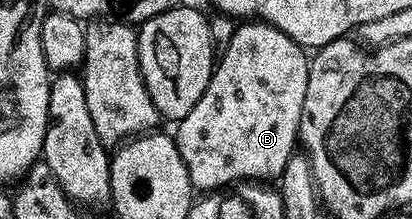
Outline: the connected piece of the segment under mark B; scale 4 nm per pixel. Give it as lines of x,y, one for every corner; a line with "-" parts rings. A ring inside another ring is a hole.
242,21
235,26
232,41
221,52
204,97
192,105
192,113
176,123
180,157
188,165
188,177
195,189
209,193
243,181
274,181
281,176
299,146
298,130
304,93
308,93
310,61
307,48
270,23

